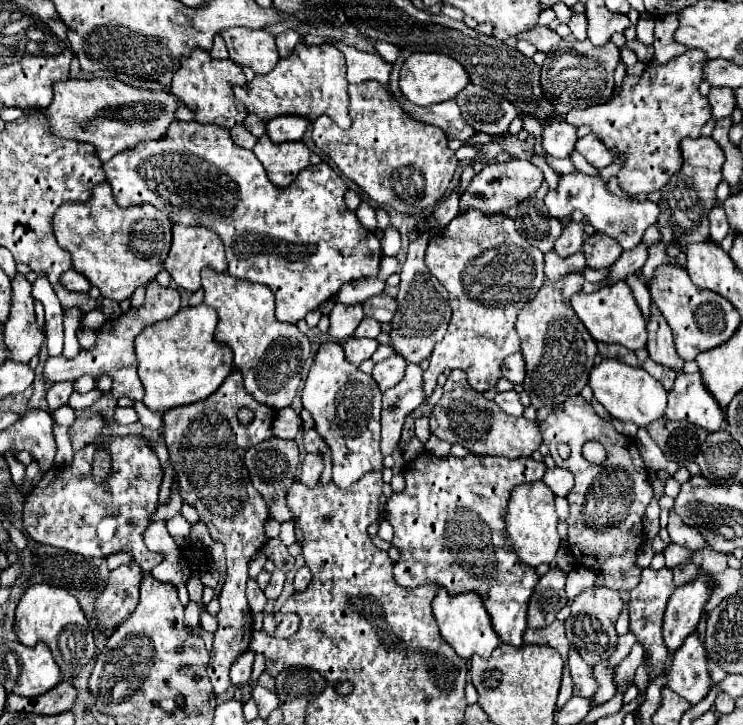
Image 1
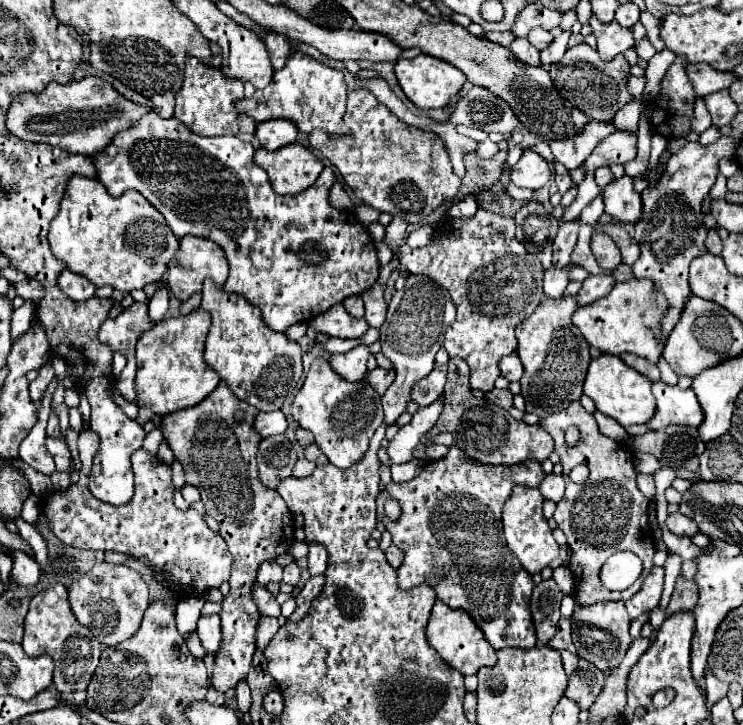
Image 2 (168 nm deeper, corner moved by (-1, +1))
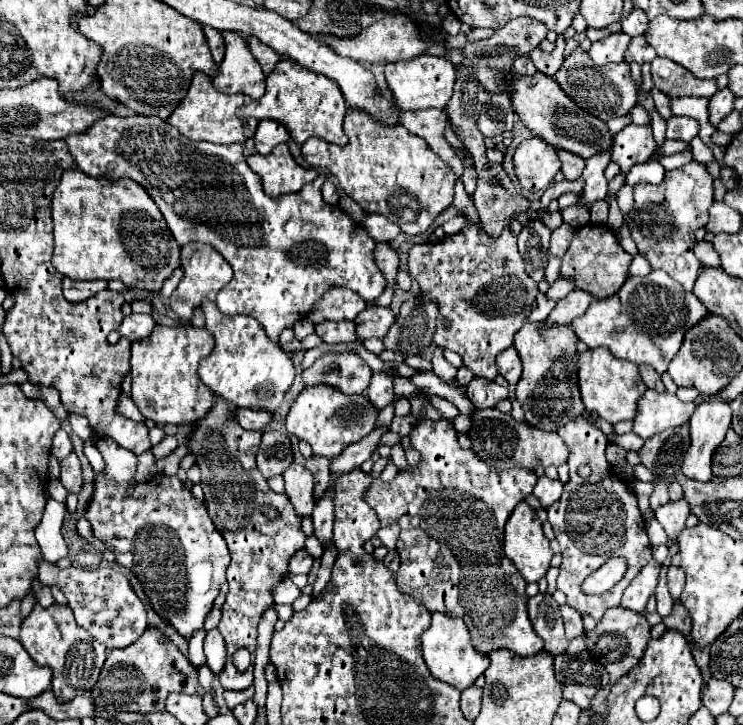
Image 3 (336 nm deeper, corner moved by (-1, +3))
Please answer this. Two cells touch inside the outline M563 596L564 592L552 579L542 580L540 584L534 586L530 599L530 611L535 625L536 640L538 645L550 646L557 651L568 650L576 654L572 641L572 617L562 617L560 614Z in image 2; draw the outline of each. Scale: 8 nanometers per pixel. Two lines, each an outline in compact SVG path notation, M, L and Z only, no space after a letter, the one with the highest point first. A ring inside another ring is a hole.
M552 579L535 585L530 599L530 611L535 625L538 645L548 646L555 637L560 617L560 604L564 596L560 586Z
M560 617L555 637L551 639L548 646L557 651L568 650L576 654L576 649L572 641L572 617Z

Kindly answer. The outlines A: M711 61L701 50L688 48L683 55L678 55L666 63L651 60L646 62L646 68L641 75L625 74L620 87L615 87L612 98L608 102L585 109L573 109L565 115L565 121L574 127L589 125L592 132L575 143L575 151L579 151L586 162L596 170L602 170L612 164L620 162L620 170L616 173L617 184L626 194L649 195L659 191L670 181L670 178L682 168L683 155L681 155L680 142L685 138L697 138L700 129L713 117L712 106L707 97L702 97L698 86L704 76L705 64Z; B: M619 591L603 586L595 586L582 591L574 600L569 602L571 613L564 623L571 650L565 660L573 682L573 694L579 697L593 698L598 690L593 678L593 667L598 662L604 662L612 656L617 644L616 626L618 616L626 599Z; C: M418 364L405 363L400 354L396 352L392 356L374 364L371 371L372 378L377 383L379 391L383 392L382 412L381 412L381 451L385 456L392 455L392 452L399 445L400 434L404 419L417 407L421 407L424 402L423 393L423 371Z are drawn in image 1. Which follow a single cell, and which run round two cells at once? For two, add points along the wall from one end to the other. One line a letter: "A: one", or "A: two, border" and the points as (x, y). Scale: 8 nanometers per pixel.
A: two, border (590, 132), (595, 134), (610, 150), (614, 160)
B: two, border (571, 649), (574, 648), (592, 667)
C: two, border (407, 364), (400, 380), (383, 392)

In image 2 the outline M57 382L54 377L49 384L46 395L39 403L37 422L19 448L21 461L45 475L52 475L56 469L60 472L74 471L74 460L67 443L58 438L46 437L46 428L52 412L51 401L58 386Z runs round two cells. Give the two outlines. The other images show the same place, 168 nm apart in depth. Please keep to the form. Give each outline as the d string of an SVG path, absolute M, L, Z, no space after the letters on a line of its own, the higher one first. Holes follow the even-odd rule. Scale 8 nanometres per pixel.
M53 378L49 384L48 391L40 401L38 407L38 419L23 442L20 444L19 456L22 462L32 465L36 470L45 475L52 475L56 470L55 462L49 451L46 450L46 428L49 420L51 409L51 401L53 393L56 391L58 380Z
M46 437L46 450L51 454L57 470L60 472L74 471L74 460L67 443L58 438Z

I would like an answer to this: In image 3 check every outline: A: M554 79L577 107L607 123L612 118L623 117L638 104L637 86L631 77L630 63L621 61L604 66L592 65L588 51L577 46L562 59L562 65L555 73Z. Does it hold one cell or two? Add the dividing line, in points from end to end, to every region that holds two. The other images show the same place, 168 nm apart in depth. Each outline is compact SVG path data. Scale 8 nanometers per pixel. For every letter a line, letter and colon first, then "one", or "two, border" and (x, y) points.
A: one

